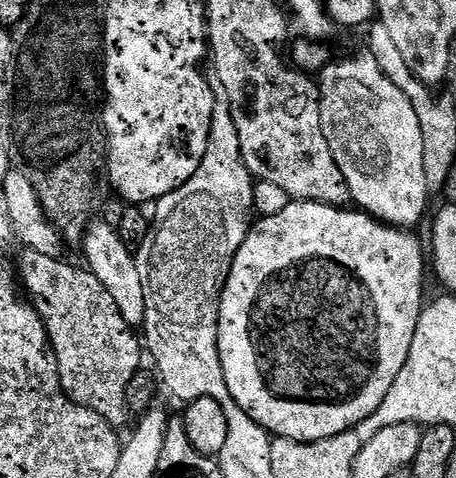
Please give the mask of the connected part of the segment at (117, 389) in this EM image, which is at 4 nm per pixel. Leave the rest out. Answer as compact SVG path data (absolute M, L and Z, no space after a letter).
M24 249L21 254L18 277L27 300L42 319L44 330L48 332L48 344L52 354L56 356L60 385L64 388L65 395L74 404L102 415L102 419L109 421L113 427L121 427L120 425L130 420L126 407L126 383L130 383L133 375L141 372L142 369L140 365L142 341L137 330L131 329L126 319L122 319L122 311L118 311L118 303L114 303L114 298L106 292L106 287L102 287L102 283L98 283L96 276L89 273L87 268L80 266L79 269L76 265L67 265L67 260L41 255L39 251Z

